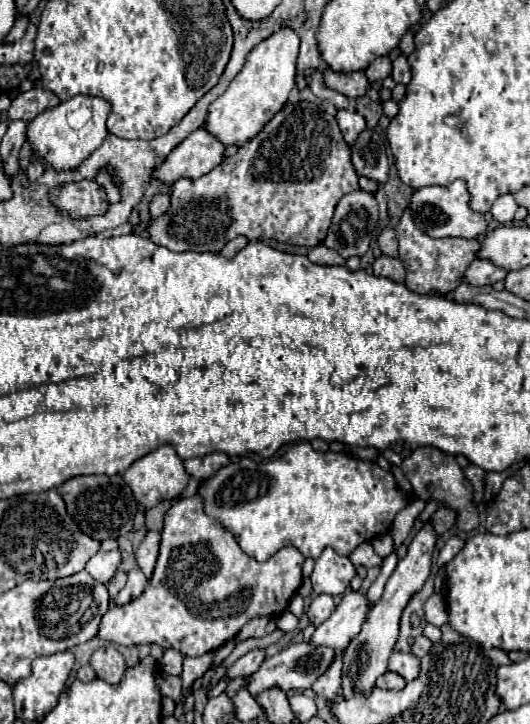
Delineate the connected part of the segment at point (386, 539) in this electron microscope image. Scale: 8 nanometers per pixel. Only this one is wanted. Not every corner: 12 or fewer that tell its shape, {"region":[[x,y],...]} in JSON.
{"region":[[390,533],[372,539],[382,559],[396,551]]}

